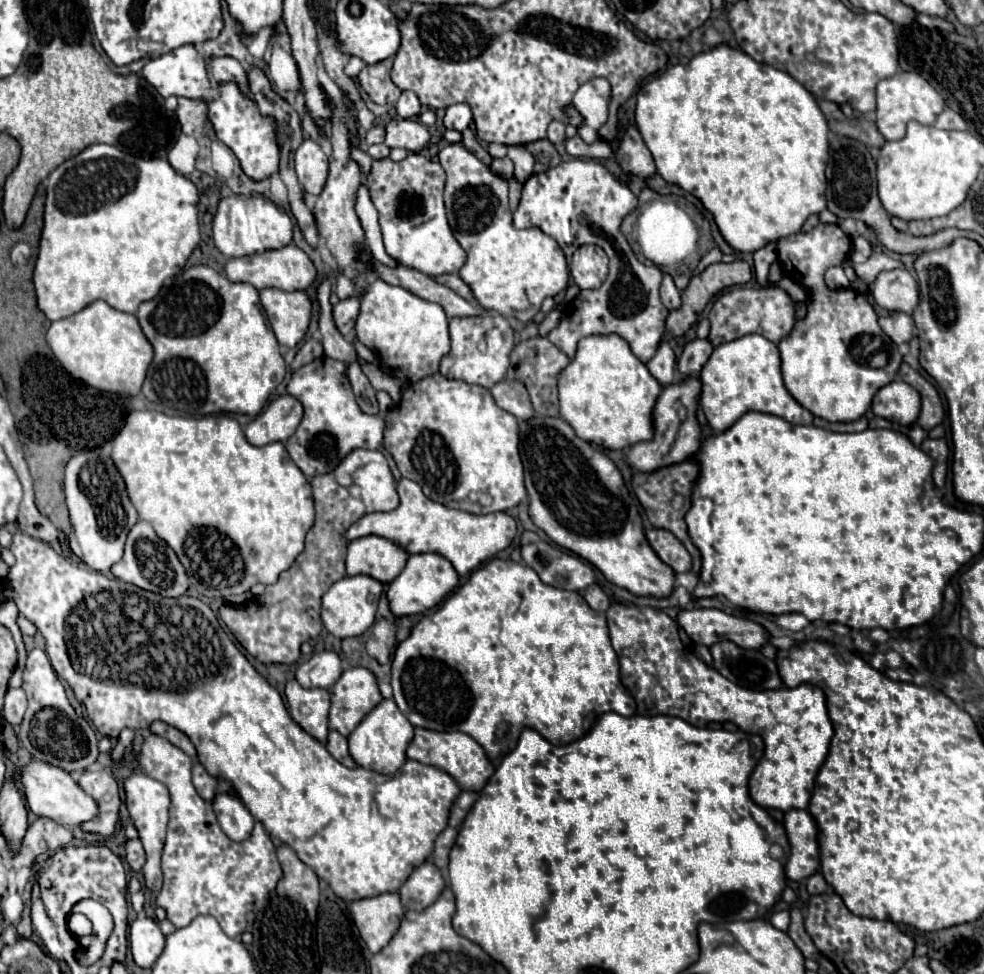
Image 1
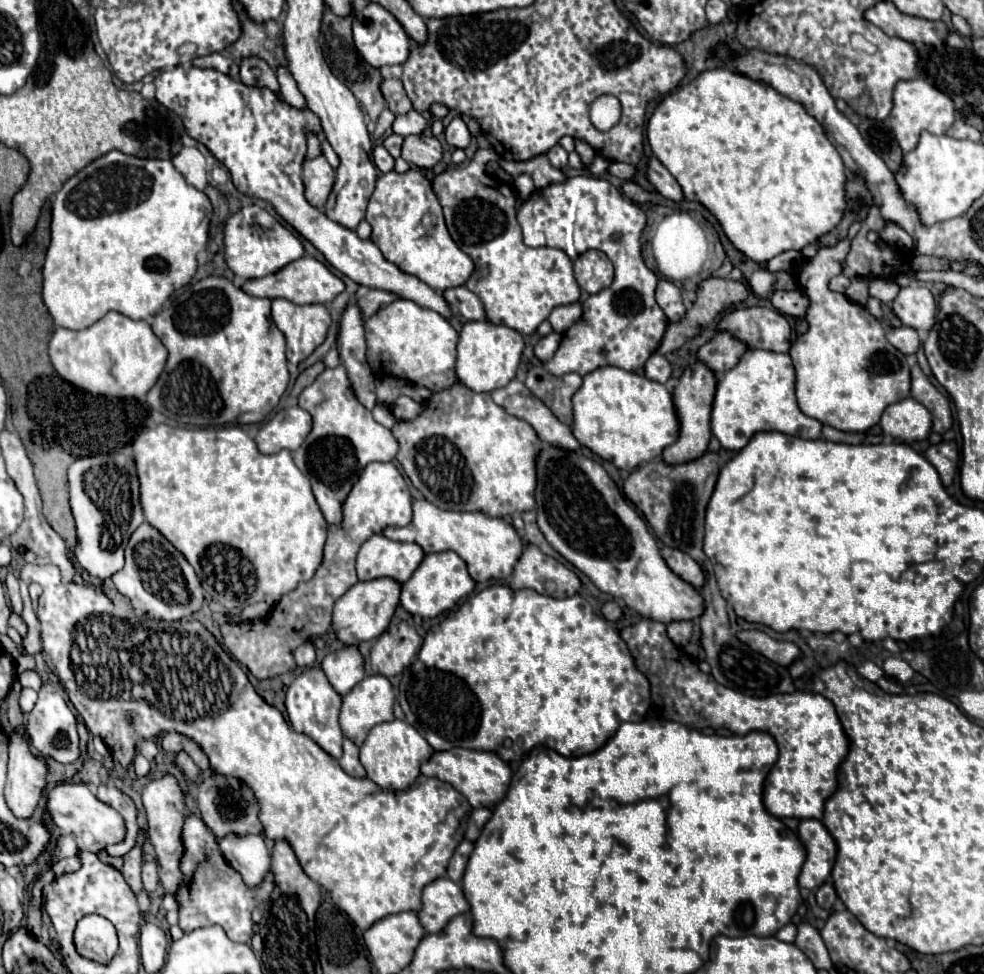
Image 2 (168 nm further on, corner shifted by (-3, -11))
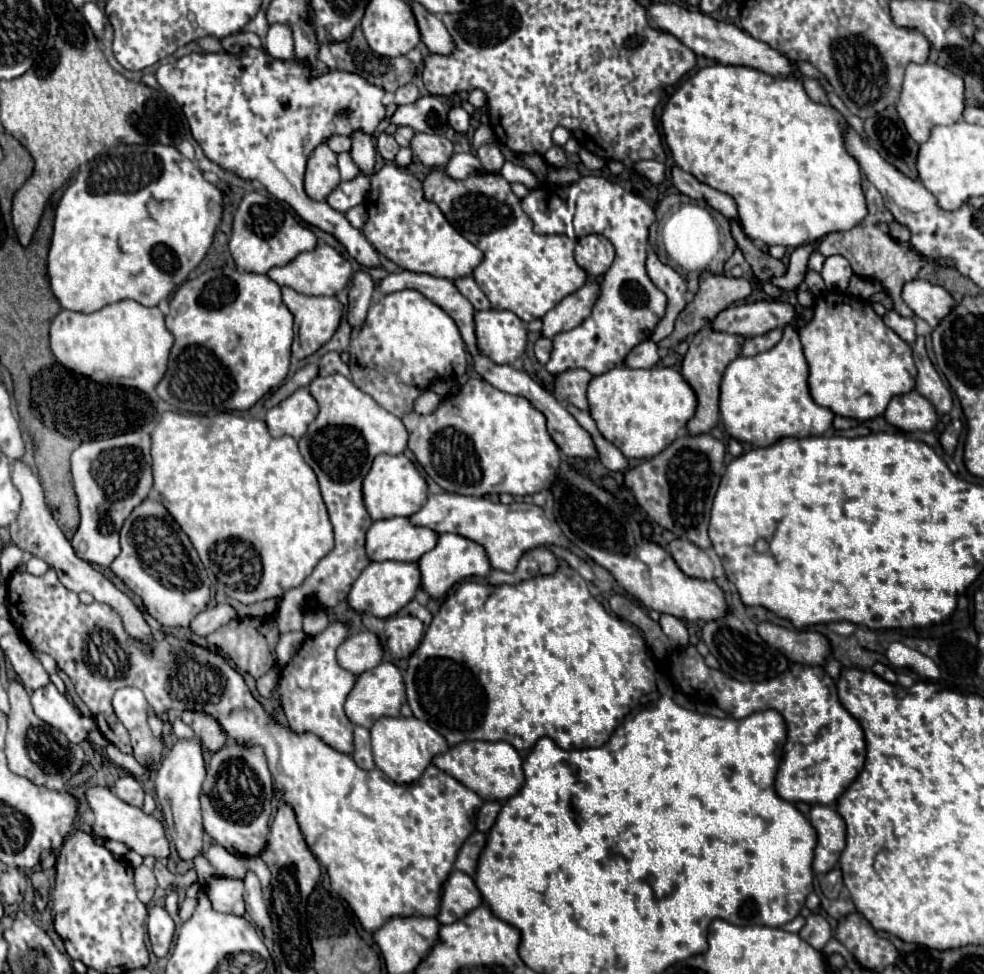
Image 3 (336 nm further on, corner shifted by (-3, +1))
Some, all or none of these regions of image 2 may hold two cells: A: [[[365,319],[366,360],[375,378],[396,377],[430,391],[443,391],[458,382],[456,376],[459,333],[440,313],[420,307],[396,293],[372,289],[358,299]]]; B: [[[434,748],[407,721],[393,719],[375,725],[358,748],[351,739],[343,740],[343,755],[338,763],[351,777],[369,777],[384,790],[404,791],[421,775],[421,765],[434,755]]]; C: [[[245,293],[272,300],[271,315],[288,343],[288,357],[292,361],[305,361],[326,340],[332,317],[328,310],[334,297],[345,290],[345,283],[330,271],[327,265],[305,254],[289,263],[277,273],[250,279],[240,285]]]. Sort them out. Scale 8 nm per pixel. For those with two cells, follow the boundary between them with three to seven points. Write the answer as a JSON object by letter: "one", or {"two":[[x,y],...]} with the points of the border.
{"A":{"two":[[400,298],[378,309],[365,320]]},"B":{"two":[[359,748],[358,758],[367,775]]},"C":{"two":[[272,300],[281,297],[298,304],[321,303],[328,306]]}}

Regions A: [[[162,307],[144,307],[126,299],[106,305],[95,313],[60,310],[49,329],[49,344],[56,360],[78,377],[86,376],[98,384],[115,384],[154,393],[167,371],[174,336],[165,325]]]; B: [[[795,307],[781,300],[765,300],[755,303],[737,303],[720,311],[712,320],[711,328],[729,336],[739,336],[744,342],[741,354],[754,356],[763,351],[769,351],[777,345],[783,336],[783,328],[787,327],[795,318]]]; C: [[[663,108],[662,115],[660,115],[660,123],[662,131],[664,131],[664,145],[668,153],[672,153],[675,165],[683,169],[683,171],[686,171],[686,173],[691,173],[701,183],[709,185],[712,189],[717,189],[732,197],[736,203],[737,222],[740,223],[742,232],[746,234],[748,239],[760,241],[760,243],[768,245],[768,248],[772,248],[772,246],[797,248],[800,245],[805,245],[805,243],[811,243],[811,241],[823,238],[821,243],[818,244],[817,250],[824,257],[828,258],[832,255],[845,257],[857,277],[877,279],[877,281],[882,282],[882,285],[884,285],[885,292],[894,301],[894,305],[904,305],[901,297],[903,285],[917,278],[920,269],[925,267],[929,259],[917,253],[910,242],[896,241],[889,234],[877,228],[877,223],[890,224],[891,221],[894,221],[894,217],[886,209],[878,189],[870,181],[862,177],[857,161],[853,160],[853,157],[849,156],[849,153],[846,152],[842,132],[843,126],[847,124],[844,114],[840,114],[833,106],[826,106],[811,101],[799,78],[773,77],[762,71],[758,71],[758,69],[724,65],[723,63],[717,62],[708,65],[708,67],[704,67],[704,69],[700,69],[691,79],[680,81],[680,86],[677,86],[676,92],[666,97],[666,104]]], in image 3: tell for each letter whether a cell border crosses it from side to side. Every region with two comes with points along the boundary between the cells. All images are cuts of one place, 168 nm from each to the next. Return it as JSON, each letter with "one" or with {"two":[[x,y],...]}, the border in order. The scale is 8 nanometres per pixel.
{"A":"one","B":{"two":[[783,327],[775,326],[768,332],[754,336],[745,342]]},"C":{"two":[[862,177],[860,186],[866,208],[864,216],[851,228],[829,232],[824,238]]}}

